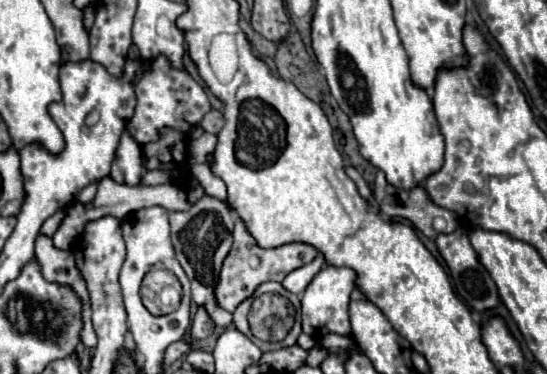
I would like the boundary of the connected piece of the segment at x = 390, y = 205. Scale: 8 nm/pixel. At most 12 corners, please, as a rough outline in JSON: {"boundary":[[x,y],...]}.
{"boundary":[[378,170],[374,198],[388,216],[410,220],[428,238],[446,220],[458,228],[458,214],[434,204],[424,184],[402,190]]}

